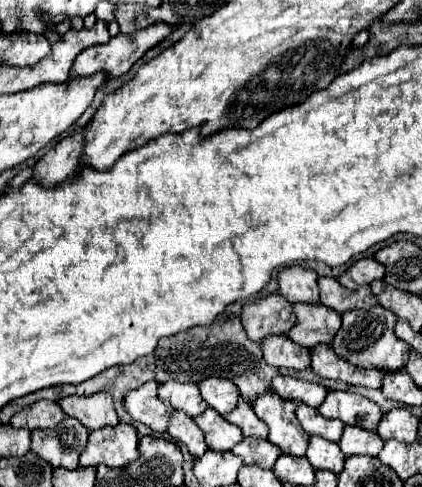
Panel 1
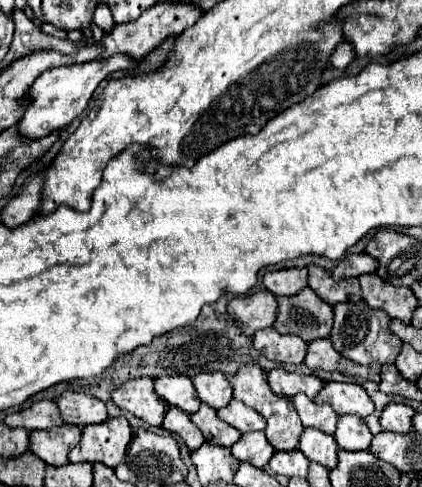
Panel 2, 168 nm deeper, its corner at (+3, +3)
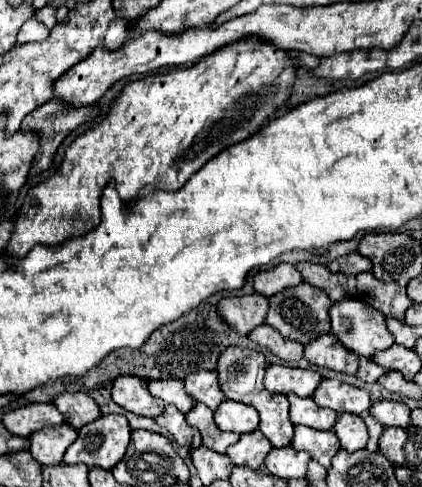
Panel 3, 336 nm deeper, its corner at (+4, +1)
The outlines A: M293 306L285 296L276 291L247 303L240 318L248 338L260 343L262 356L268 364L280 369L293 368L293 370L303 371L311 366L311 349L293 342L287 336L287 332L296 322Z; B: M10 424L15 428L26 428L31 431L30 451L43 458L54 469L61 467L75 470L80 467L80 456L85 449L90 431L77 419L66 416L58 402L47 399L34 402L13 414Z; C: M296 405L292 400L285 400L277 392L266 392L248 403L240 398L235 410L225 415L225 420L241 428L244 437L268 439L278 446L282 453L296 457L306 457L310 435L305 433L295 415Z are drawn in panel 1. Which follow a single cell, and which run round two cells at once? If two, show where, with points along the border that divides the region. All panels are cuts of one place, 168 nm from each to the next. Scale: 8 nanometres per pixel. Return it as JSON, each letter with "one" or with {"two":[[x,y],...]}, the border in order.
{"A":{"two":[[286,335],[270,334],[259,342]]},"B":{"two":[[66,416],[59,424],[53,427],[38,428],[31,431]]},"C":{"two":[[251,404],[256,415],[267,427],[268,438]]}}

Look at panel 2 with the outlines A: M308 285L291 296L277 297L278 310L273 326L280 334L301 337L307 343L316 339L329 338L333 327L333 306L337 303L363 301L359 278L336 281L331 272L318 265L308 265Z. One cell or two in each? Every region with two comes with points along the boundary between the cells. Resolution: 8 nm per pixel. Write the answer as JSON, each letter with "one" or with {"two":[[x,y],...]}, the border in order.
{"A":{"two":[[307,285],[319,296],[332,306]]}}

